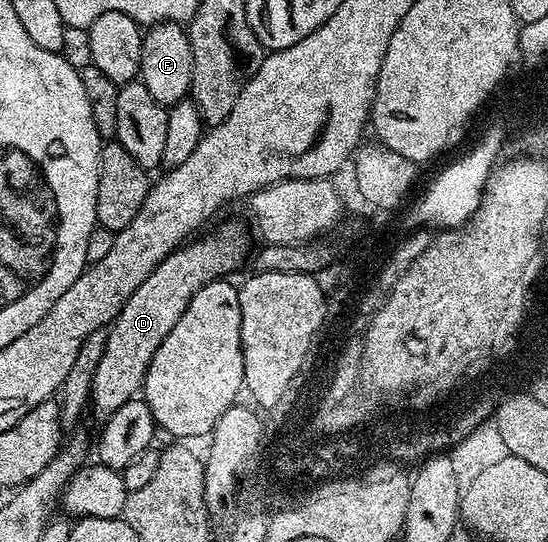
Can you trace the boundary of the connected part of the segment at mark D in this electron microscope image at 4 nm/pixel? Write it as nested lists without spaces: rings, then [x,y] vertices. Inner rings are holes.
[[[222,225],[196,243],[187,242],[156,265],[148,281],[128,297],[113,323],[109,324],[110,336],[92,377],[88,406],[91,412],[94,410],[99,415],[99,420],[105,421],[120,409],[120,405],[141,392],[148,365],[156,349],[160,349],[160,341],[172,333],[172,325],[180,321],[184,309],[188,309],[188,301],[192,301],[199,289],[212,280],[230,277],[245,259],[247,262],[251,251],[250,239],[240,226]]]

